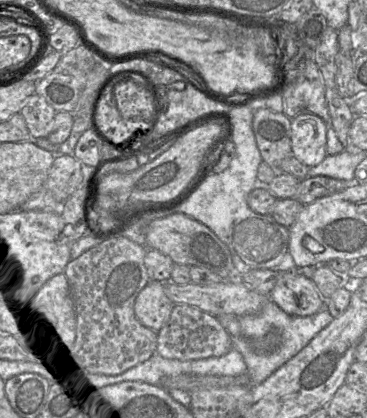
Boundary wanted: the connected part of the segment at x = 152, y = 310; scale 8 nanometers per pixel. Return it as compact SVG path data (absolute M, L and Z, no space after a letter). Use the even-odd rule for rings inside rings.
M150 280L134 302L134 313L145 327L159 332L168 322L174 304L166 296L164 283Z

